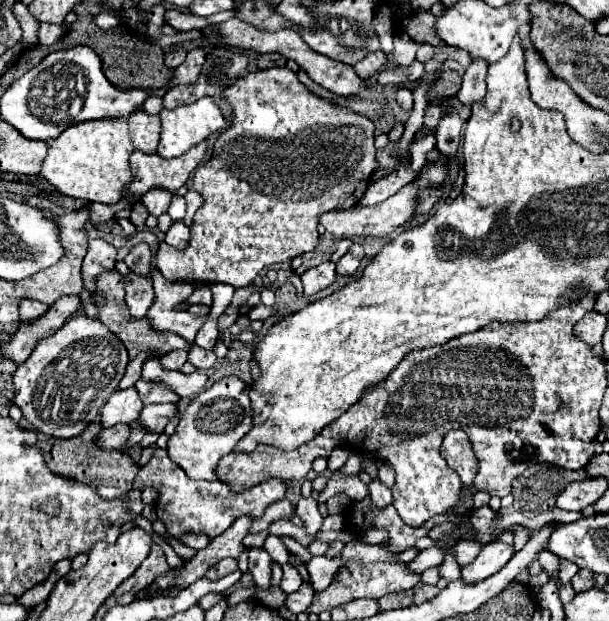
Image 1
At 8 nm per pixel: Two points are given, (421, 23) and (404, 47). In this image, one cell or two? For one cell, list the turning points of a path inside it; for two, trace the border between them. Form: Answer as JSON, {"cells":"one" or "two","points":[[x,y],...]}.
{"cells":"two","points":[[401,31],[404,31],[411,39],[414,39],[417,43],[420,44]]}

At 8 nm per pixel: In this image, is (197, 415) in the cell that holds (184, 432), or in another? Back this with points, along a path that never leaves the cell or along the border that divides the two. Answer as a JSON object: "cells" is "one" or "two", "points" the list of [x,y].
{"cells":"one","points":[[189,422]]}

